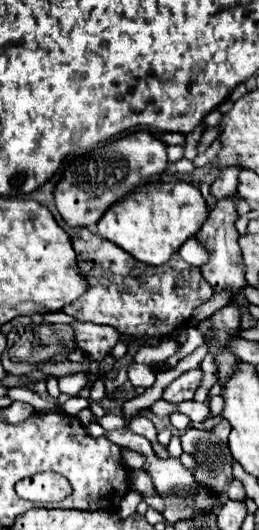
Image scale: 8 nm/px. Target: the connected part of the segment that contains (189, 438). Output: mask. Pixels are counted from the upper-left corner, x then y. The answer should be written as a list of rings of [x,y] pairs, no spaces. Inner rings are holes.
[[[188,429],[180,435],[182,449],[192,453],[196,459],[194,477],[196,483],[214,491],[224,493],[232,477],[232,463],[234,457],[226,443],[222,443],[214,429]]]

